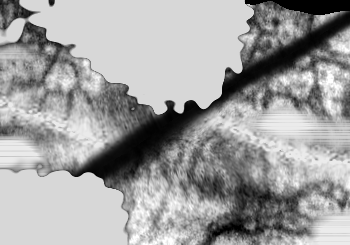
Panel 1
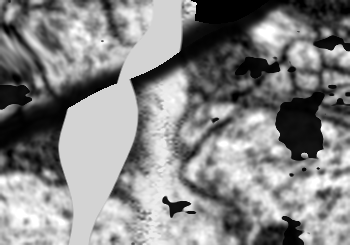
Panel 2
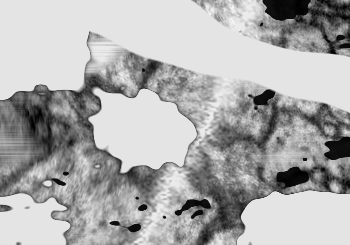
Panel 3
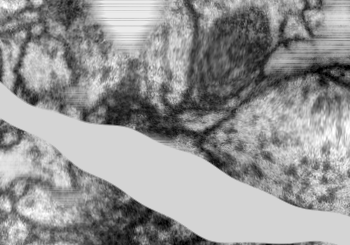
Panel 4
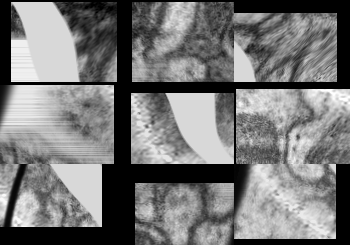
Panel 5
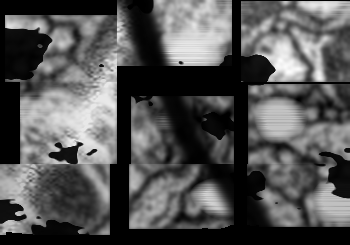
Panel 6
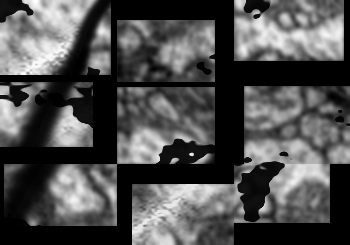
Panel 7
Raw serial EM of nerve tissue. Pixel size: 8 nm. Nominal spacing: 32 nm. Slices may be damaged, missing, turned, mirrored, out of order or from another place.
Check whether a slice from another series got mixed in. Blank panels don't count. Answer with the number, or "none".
5

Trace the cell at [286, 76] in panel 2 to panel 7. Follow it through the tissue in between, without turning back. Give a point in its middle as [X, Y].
[163, 105]

